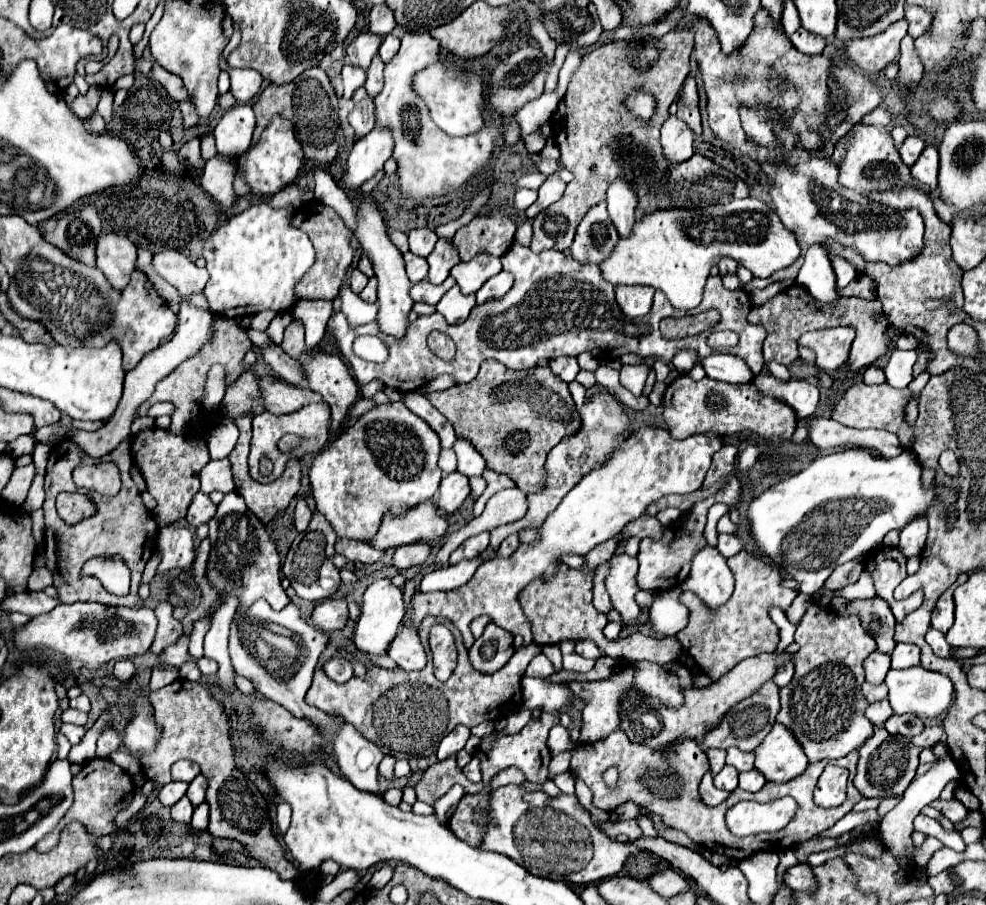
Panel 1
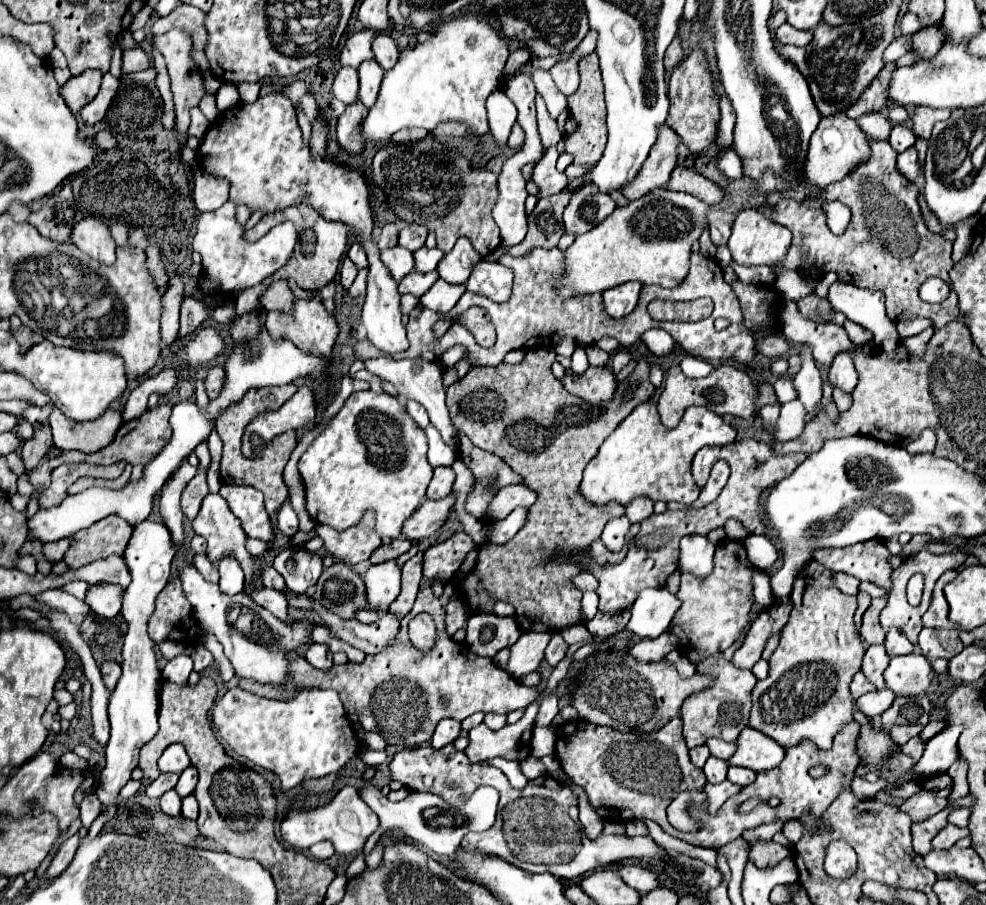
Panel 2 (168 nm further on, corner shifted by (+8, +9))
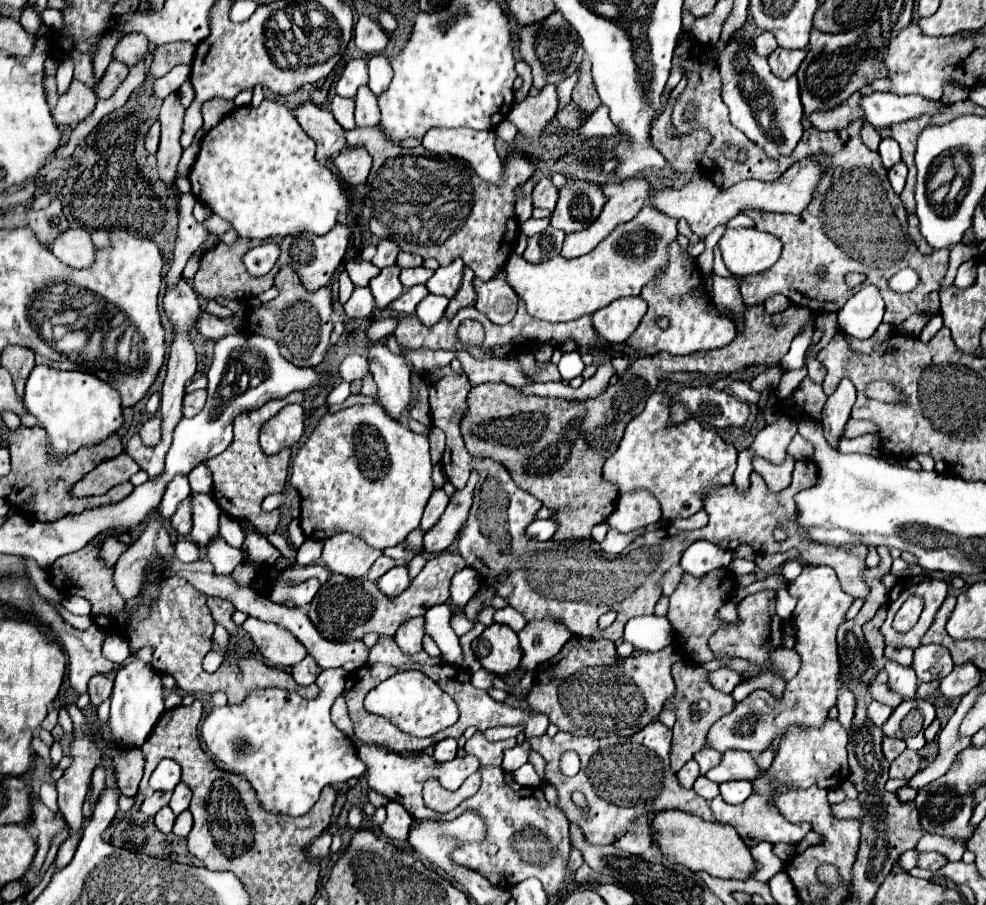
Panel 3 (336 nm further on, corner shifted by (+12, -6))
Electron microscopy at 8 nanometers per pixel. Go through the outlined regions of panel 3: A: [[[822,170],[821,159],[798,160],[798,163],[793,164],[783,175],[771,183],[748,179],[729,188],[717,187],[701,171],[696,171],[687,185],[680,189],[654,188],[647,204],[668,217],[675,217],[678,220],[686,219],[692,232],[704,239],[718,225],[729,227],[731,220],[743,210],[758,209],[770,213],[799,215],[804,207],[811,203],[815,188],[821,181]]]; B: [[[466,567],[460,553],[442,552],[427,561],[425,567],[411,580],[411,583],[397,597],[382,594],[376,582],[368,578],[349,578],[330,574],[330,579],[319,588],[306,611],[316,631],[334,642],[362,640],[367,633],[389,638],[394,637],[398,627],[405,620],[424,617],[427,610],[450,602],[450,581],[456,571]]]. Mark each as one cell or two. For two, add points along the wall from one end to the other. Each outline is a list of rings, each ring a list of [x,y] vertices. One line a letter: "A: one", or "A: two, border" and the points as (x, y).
A: one
B: one

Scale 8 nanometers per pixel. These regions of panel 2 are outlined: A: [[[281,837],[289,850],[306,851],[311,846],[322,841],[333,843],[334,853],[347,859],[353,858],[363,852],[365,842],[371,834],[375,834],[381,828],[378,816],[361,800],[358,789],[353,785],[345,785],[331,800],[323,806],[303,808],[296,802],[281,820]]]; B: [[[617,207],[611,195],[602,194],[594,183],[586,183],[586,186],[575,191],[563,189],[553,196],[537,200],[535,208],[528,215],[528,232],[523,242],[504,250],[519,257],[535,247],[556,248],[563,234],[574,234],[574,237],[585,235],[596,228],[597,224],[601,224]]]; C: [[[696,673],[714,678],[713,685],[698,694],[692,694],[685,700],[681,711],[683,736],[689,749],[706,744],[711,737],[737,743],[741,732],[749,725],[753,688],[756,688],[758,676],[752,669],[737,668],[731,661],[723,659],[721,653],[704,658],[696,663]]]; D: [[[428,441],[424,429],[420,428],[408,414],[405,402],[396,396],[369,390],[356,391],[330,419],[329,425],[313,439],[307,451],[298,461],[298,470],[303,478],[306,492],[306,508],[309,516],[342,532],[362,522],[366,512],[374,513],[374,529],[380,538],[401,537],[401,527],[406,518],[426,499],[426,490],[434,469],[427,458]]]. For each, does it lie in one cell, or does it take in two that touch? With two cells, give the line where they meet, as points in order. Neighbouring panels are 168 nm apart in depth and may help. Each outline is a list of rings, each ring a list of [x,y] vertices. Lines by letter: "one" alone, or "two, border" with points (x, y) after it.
A: one
B: two, border (574, 191), (561, 216), (565, 232)
C: one
D: one

